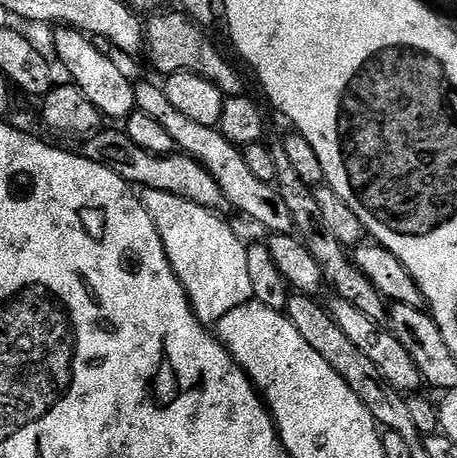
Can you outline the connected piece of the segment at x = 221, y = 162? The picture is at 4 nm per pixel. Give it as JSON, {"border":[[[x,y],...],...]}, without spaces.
{"border":[[[139,81],[135,88],[135,104],[137,111],[150,114],[166,129],[166,134],[174,138],[177,149],[183,155],[192,156],[202,167],[212,175],[214,182],[222,190],[225,201],[229,205],[233,204],[244,216],[249,216],[256,224],[261,224],[264,228],[269,228],[269,233],[286,232],[289,234],[297,231],[294,216],[290,212],[279,191],[273,185],[261,182],[256,175],[250,171],[250,166],[246,166],[246,158],[243,151],[237,145],[231,144],[219,127],[203,125],[194,122],[191,118],[186,118],[179,110],[171,105],[170,100],[161,85],[154,85],[150,82]]]}

